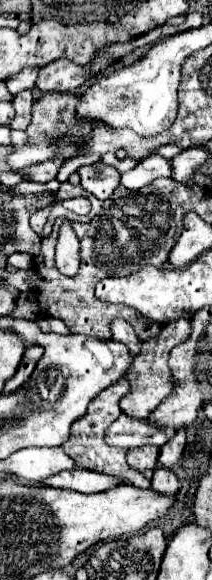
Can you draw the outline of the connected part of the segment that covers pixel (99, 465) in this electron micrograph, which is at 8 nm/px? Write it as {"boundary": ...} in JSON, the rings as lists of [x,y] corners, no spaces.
{"boundary":[[[125,378],[120,379],[100,392],[89,404],[87,414],[83,416],[83,420],[75,420],[75,424],[71,424],[71,440],[67,440],[63,444],[63,450],[75,460],[77,468],[87,468],[87,470],[103,472],[103,474],[109,474],[109,476],[119,476],[121,484],[127,482],[127,484],[133,484],[137,488],[149,488],[151,482],[145,476],[141,476],[137,470],[129,468],[129,464],[125,460],[125,450],[107,448],[107,444],[103,442],[103,434],[105,434],[107,426],[111,422],[115,422],[119,418],[119,414],[121,414],[119,400],[121,400],[121,396],[125,392],[129,392],[129,384],[127,384]]]}

